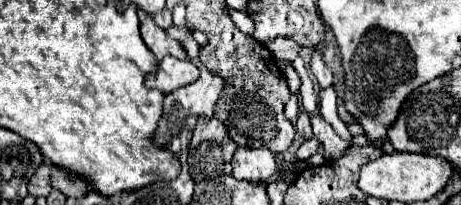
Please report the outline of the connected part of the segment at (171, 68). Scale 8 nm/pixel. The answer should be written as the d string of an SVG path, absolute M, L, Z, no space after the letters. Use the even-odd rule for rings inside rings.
M164 57L158 65L158 71L146 79L146 85L168 93L196 79L198 79L198 67L194 63L190 63L188 59L180 61L176 57Z

